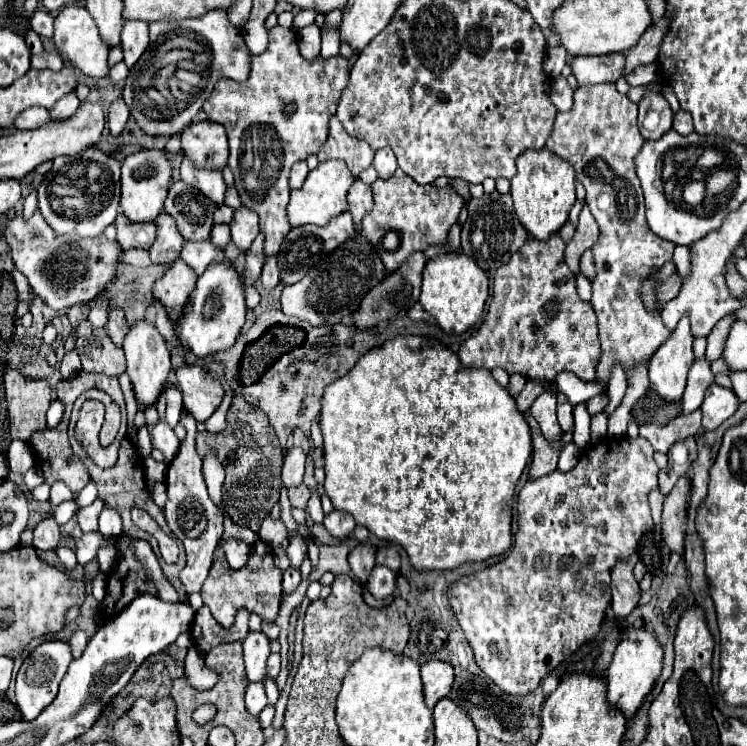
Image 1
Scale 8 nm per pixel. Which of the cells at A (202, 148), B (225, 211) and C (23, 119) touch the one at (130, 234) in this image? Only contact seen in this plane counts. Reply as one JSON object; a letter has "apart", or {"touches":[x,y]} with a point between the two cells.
{"A":"apart","B":"apart","C":"apart"}

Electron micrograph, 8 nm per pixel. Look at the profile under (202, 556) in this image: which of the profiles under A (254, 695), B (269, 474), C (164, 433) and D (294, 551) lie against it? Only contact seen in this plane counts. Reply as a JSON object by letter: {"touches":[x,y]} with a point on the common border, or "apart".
{"A":"apart","B":{"touches":[196,445]},"C":{"touches":[176,453]},"D":"apart"}

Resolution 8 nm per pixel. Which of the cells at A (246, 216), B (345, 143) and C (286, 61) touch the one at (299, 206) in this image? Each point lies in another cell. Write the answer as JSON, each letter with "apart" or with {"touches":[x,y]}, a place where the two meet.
{"A":"apart","B":{"touches":[343,161]},"C":{"touches":[286,210]}}

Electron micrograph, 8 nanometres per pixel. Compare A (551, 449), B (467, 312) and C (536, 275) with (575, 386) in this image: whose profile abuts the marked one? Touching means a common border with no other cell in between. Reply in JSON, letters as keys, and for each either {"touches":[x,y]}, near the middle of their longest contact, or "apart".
{"A":"apart","B":"apart","C":{"touches":[574,376]}}

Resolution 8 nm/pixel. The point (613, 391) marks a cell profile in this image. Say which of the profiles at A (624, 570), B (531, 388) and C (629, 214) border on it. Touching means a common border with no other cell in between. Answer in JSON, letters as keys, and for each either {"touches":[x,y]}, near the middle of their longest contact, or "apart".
{"A":"apart","B":"apart","C":{"touches":[610,376]}}

